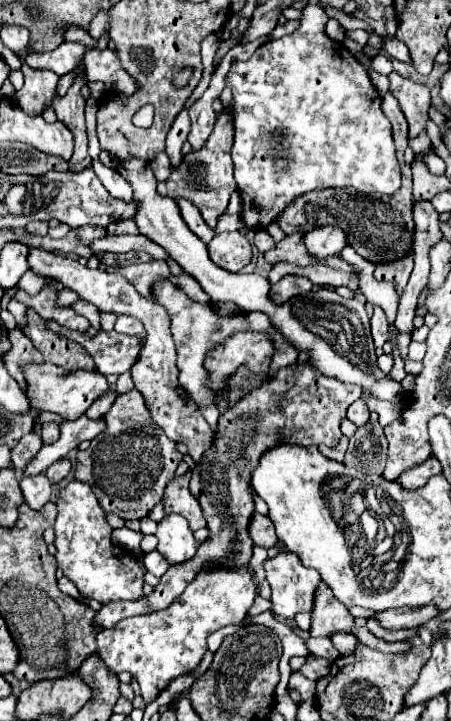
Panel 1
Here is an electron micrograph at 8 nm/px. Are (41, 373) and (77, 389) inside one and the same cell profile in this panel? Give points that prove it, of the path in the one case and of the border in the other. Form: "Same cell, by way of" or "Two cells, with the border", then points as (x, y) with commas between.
Same cell, by way of (71, 396)

